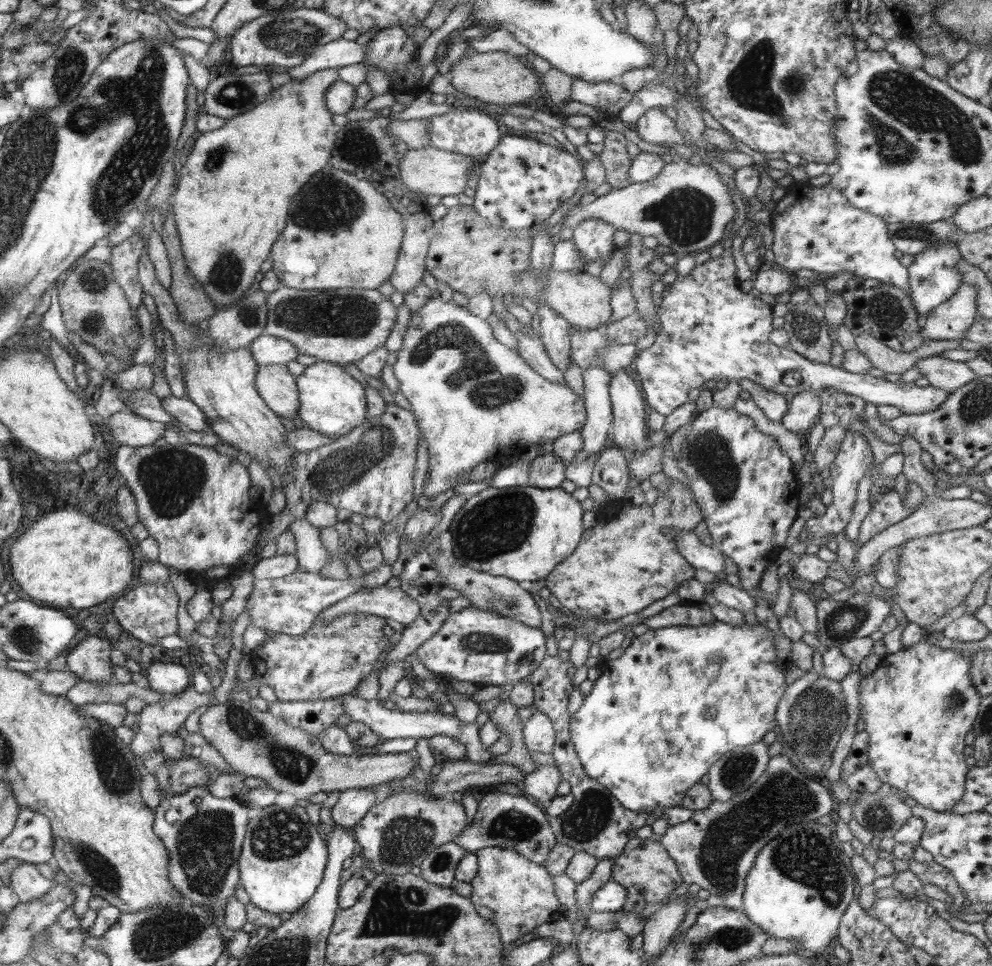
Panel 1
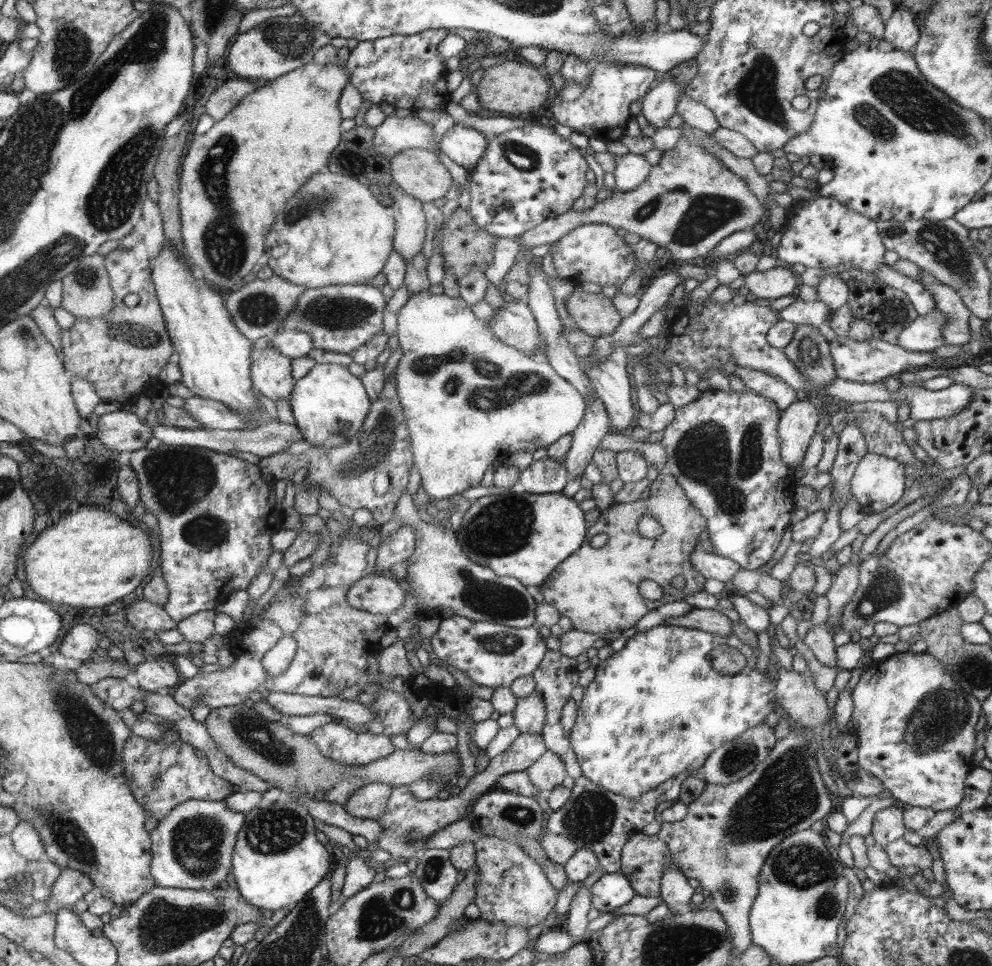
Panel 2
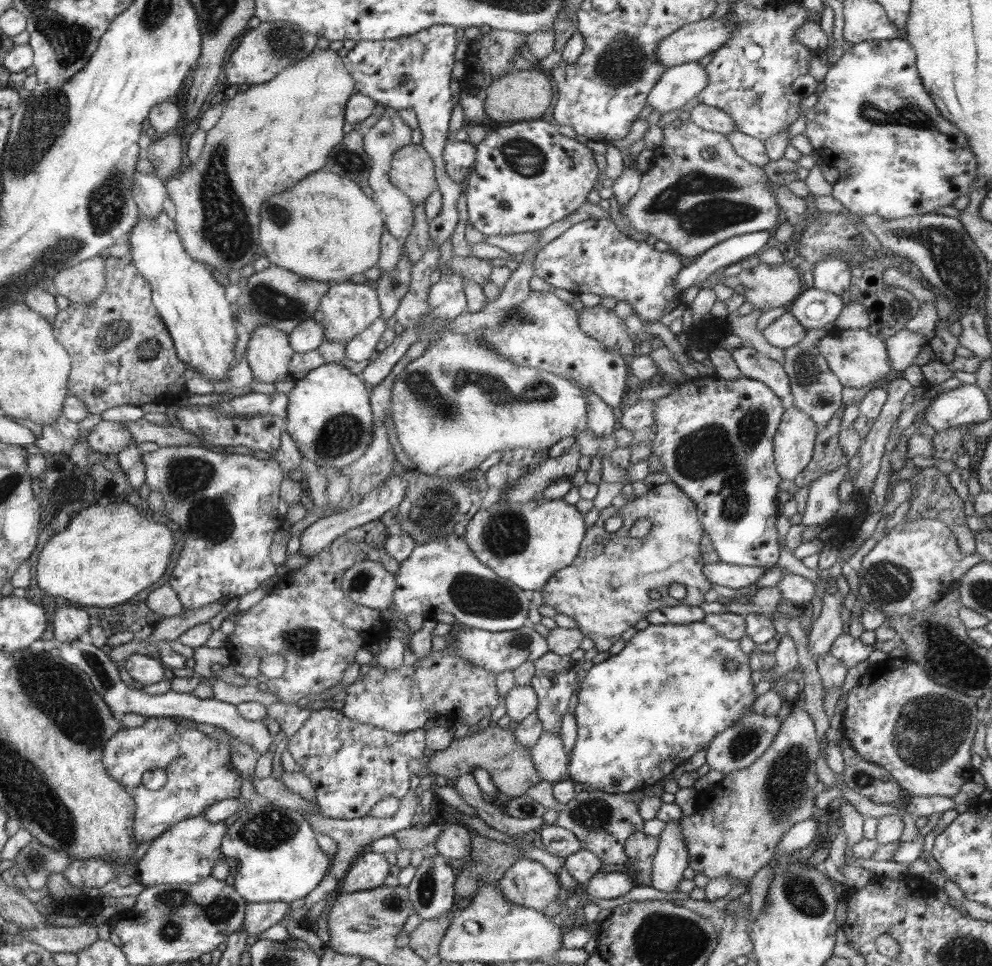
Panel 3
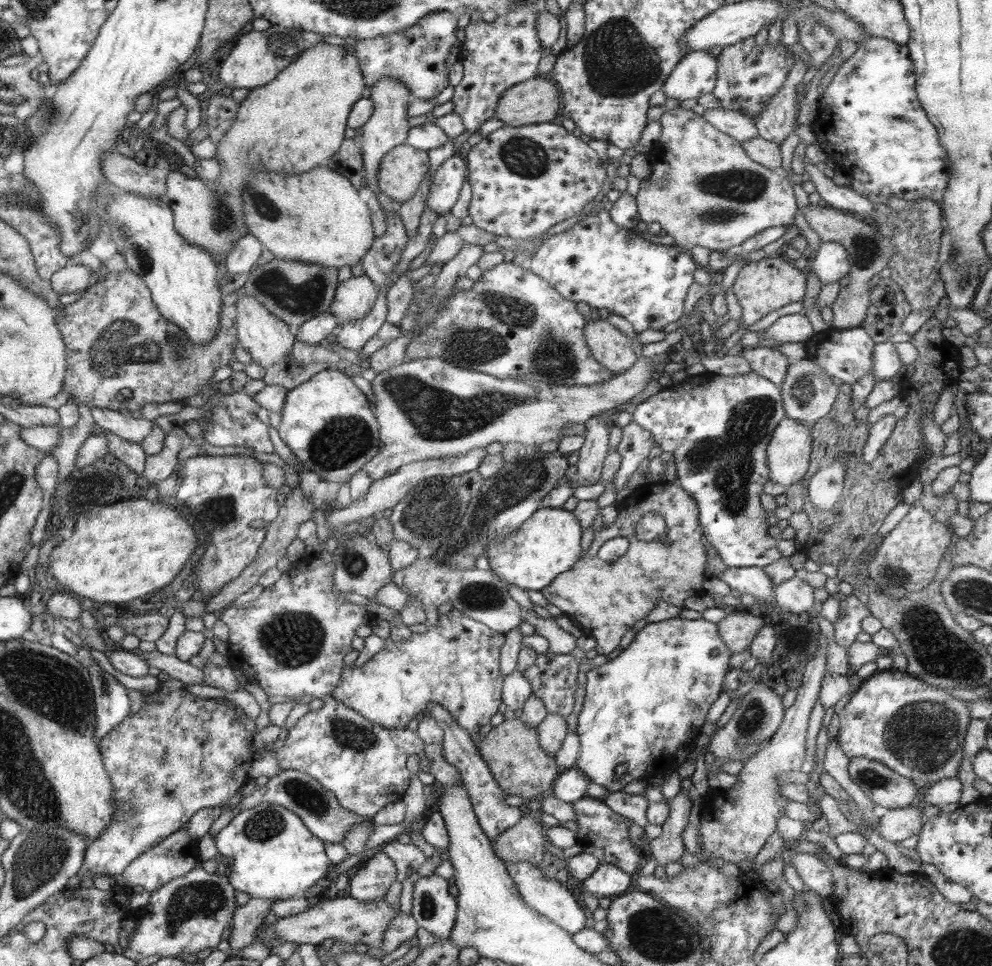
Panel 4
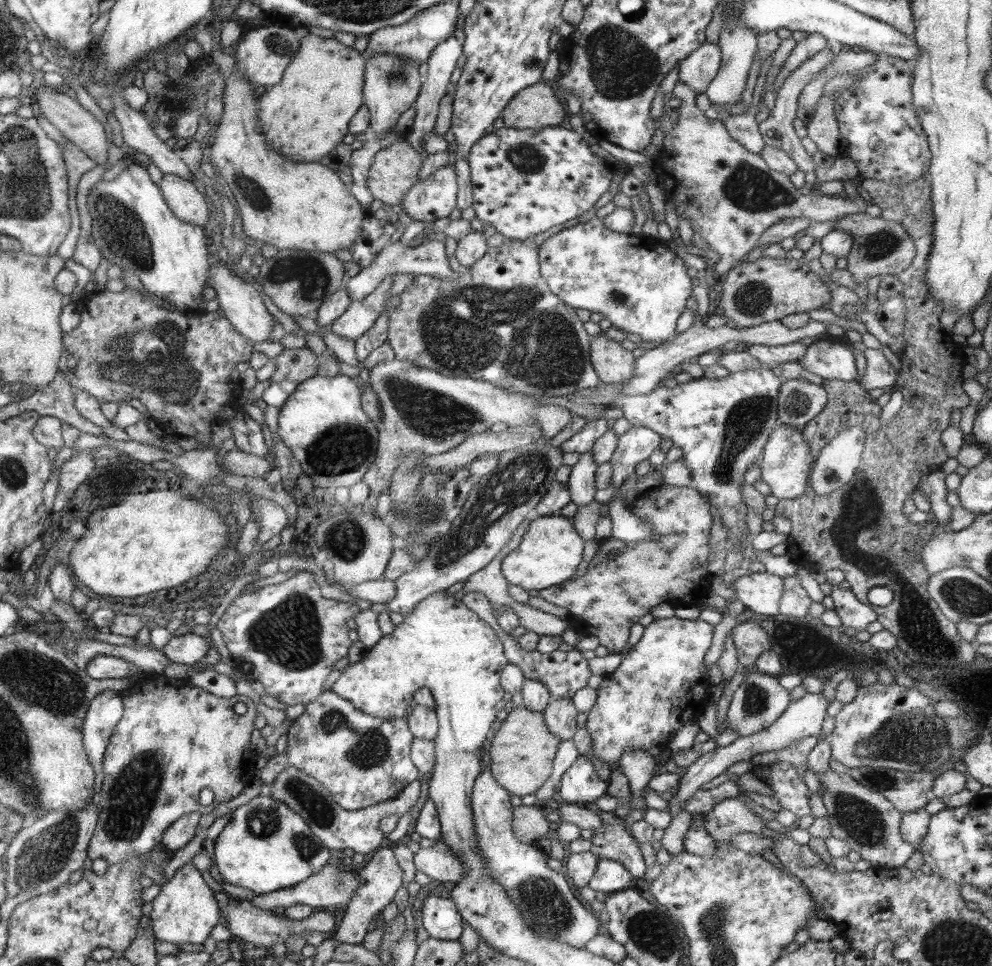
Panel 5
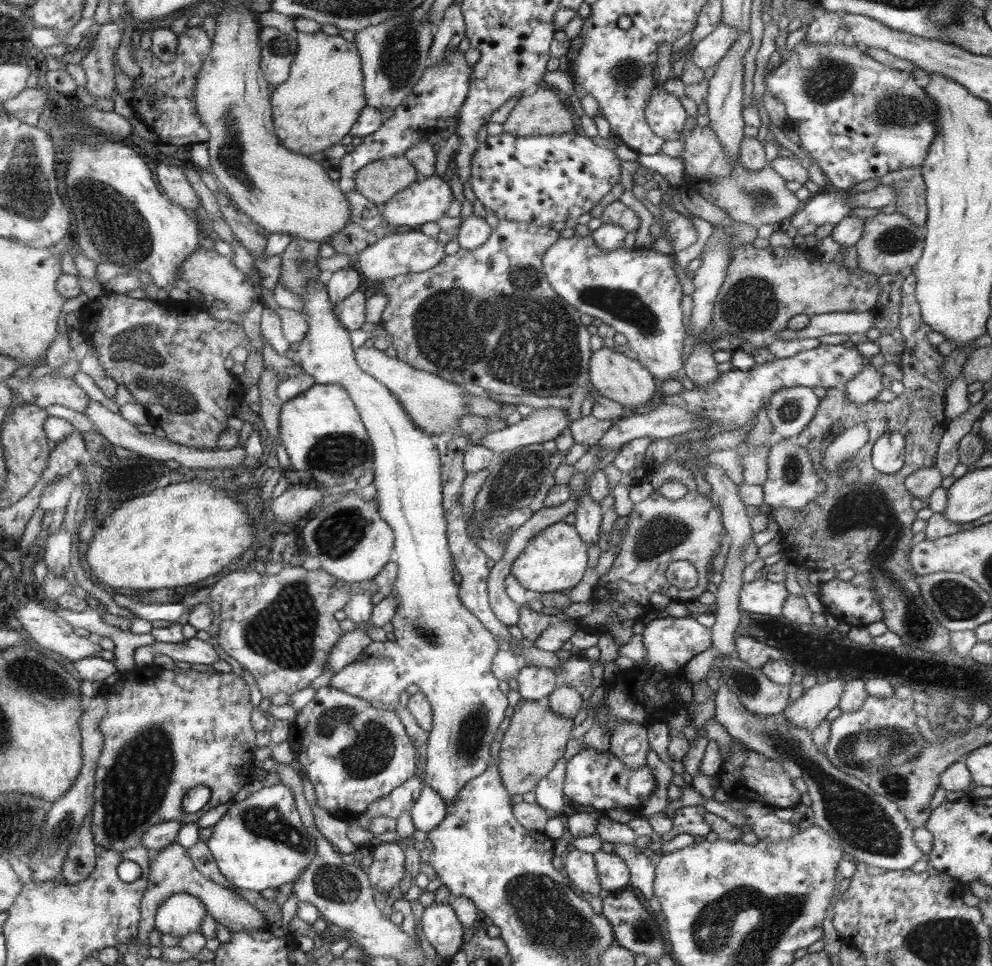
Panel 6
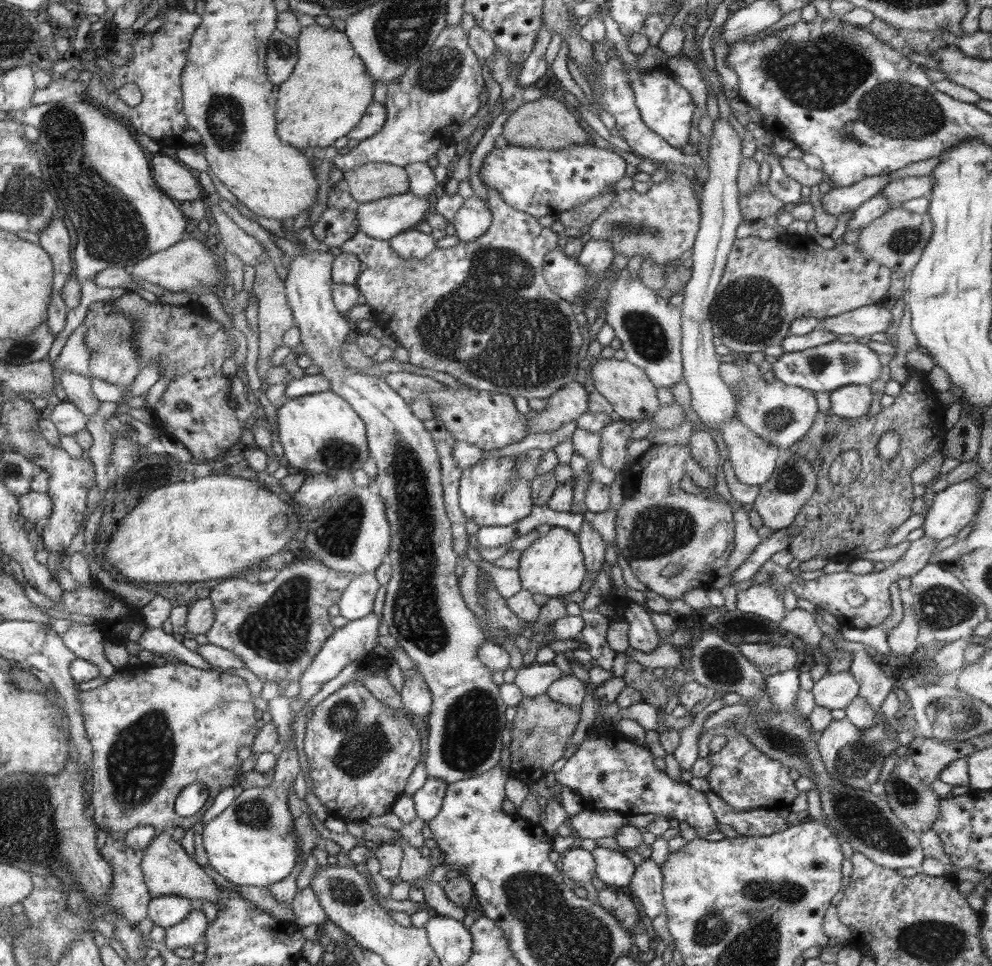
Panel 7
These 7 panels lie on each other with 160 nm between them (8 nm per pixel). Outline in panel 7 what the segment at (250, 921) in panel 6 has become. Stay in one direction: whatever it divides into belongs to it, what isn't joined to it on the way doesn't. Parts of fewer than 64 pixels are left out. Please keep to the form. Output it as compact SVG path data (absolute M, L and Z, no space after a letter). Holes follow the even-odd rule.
M164 830L157 833L150 846L143 849L145 855L141 862L141 870L145 874L145 882L149 886L150 895L153 898L167 895L180 895L181 898L188 898L213 902L216 905L221 901L220 888L214 880L204 872L202 866L198 866L186 850L170 838L170 831Z

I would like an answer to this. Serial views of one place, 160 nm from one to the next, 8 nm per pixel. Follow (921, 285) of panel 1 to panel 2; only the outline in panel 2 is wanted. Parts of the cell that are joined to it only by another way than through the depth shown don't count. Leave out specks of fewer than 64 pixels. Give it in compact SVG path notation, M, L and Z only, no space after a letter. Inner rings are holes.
M921 269L921 275L920 282L930 294L933 294L935 306L946 315L947 322L943 326L945 344L960 346L970 342L968 318L971 312L961 296L953 288L932 276L932 273Z

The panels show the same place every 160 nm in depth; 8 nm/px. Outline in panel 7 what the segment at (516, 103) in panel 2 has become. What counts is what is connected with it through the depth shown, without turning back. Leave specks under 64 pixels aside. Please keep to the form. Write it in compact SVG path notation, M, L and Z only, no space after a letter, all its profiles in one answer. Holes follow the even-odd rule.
M543 95L534 102L519 106L503 124L504 138L508 144L548 150L562 150L572 145L592 145L590 134L580 126L578 116L552 96Z

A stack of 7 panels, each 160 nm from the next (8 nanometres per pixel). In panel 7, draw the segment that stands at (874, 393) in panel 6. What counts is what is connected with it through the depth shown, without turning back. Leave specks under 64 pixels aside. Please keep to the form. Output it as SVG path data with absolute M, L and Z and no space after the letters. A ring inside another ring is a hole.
M848 385L830 394L831 412L838 418L862 418L870 412L872 390L868 385Z

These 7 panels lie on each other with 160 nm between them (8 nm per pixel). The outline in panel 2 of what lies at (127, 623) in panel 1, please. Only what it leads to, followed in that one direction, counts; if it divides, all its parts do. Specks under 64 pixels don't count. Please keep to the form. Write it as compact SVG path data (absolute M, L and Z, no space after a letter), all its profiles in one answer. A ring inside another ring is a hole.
M138 597L138 600L126 609L126 618L137 630L152 630L152 632L164 632L172 630L180 624L172 618L165 605L153 603L146 597Z

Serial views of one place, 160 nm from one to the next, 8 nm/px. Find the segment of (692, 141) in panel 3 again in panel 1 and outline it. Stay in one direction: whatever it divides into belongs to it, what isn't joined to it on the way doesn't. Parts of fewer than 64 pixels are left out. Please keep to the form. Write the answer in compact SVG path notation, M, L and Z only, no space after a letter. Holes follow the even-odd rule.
M684 156L674 157L673 162L666 163L662 173L647 182L630 183L620 190L611 190L605 195L599 196L588 205L577 204L572 207L567 214L564 225L574 228L581 220L598 218L601 221L614 225L616 230L626 230L626 232L638 233L642 236L651 236L658 239L660 245L669 246L672 252L679 256L697 254L709 250L714 244L724 238L726 224L733 220L736 207L732 205L731 189L722 182L720 175L707 163L703 162L699 166L690 164L690 159Z

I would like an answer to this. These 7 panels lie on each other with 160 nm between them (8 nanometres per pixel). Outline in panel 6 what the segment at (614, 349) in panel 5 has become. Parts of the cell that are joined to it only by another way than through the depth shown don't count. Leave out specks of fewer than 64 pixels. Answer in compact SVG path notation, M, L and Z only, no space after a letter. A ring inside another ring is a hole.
M602 347L592 353L589 361L589 382L602 397L610 398L623 406L627 413L644 411L656 396L656 378L636 359L618 353L614 349Z

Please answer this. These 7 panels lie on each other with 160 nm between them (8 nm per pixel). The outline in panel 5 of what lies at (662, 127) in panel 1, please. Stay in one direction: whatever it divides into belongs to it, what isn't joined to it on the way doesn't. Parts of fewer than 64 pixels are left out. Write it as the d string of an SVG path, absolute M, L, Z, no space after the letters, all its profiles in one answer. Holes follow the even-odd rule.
M704 43L678 64L679 82L695 93L704 93L721 65L719 44Z

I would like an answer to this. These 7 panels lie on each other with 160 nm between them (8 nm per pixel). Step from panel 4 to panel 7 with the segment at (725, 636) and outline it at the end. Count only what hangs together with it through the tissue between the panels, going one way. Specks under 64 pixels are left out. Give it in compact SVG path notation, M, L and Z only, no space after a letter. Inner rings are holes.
M743 642L737 648L742 656L755 664L766 677L778 671L792 669L798 658L796 651L786 646Z

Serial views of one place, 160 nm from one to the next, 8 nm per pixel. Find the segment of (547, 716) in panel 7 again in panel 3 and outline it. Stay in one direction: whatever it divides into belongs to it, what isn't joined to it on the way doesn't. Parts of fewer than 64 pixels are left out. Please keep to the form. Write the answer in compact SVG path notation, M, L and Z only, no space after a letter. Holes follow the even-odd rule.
M498 725L486 727L462 738L454 738L446 750L435 751L429 757L420 758L419 761L434 775L444 776L446 779L470 773L473 768L484 768L489 772L502 796L506 794L506 796L521 797L536 783L542 782L530 747L517 742L516 734L510 731L509 727L504 729Z

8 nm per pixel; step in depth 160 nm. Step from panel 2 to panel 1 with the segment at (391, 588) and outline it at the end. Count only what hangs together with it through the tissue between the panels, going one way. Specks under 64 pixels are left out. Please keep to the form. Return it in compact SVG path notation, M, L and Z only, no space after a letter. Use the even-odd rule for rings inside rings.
M377 586L367 592L360 590L332 604L321 612L325 622L344 614L371 614L412 625L421 616L421 603L401 587Z

